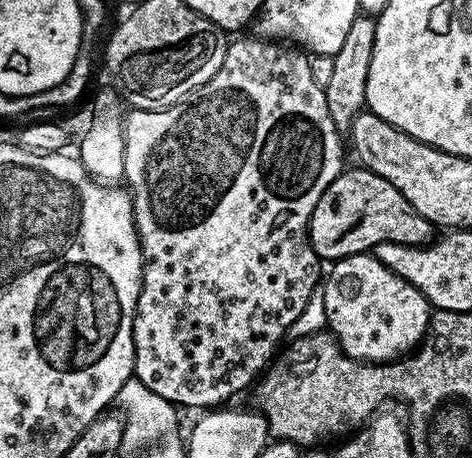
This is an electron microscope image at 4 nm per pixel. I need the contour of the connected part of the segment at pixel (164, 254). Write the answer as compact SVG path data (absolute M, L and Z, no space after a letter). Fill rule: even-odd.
M232 39L227 46L225 62L221 62L221 70L217 70L209 82L190 92L186 98L156 112L128 111L123 125L123 180L131 183L131 209L135 215L139 244L143 248L144 263L143 289L137 298L137 310L133 318L133 376L171 404L184 404L187 408L198 410L218 409L226 405L226 400L233 399L249 386L251 388L263 376L284 343L283 335L286 337L290 333L293 322L301 318L301 310L305 310L309 298L320 287L321 261L307 236L307 223L311 221L313 210L317 202L321 202L325 190L345 168L343 144L339 141L341 132L335 128L329 116L324 88L313 82L308 53L283 42L250 39Z

